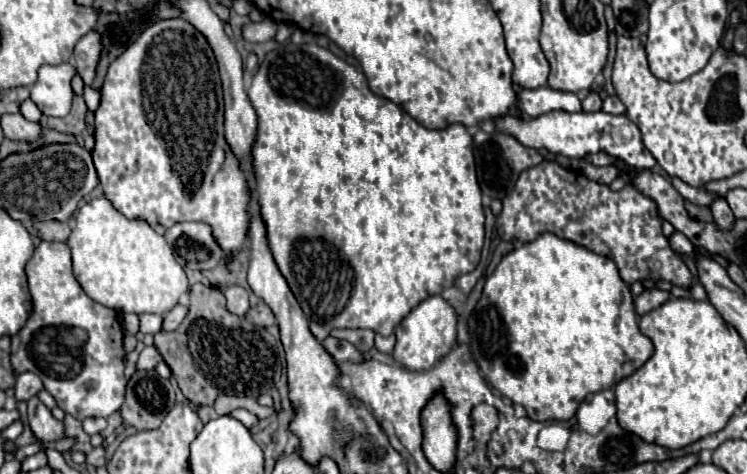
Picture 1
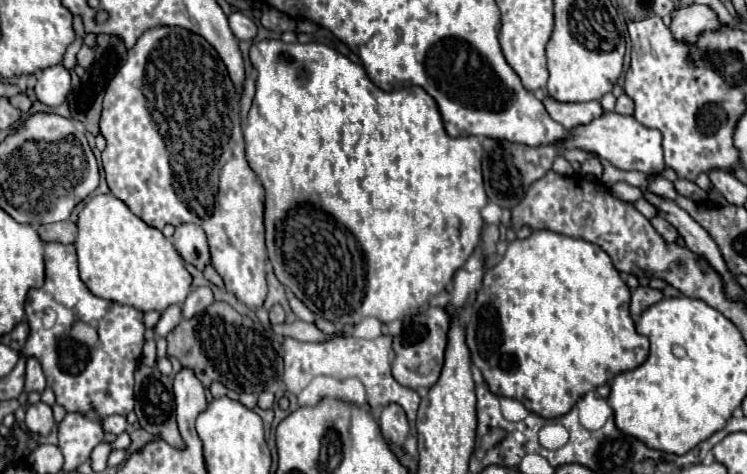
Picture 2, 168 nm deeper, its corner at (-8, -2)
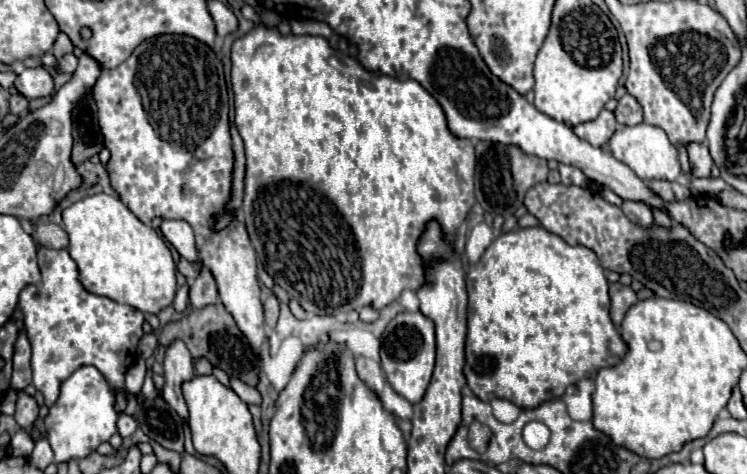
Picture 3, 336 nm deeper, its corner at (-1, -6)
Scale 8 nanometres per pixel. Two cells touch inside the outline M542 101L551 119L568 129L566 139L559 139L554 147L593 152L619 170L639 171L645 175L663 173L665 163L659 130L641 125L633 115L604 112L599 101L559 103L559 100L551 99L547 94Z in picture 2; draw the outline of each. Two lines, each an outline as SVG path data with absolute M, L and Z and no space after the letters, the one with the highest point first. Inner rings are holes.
M545 94L543 106L551 119L563 125L566 129L578 127L578 124L588 124L593 119L602 116L603 110L599 101L583 103L559 103Z
M603 112L602 116L588 124L568 129L566 139L559 139L554 147L593 152L599 159L624 171L639 171L648 175L663 173L665 169L661 132L641 125L633 115Z

